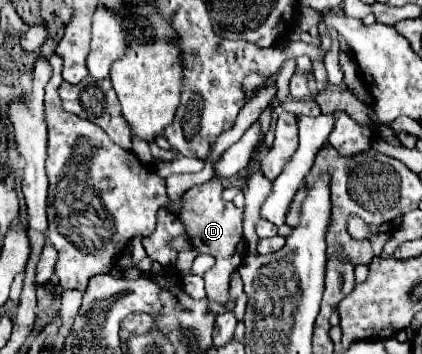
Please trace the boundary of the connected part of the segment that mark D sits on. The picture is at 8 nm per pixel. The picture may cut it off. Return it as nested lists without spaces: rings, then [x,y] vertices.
[[[212,178],[200,186],[190,188],[184,198],[186,198],[186,210],[182,210],[182,214],[178,214],[180,222],[186,228],[186,234],[192,242],[192,248],[198,254],[212,254],[216,258],[216,264],[202,276],[206,282],[206,292],[210,300],[216,300],[220,304],[224,304],[228,300],[228,284],[230,284],[230,276],[232,272],[238,270],[238,266],[242,264],[242,250],[240,246],[246,246],[244,234],[242,234],[242,212],[232,204],[232,202],[224,202],[222,200],[222,190],[224,184],[218,178]]]

